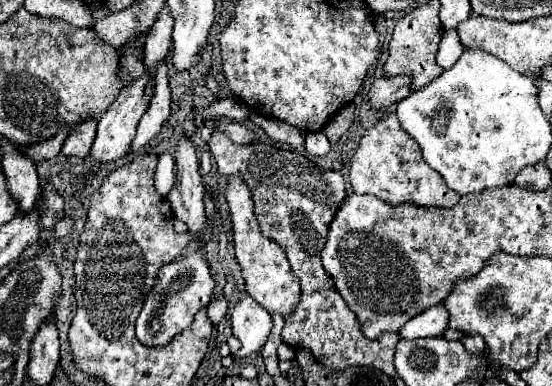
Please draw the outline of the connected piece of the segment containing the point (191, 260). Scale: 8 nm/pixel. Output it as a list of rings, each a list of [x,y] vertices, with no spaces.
[[[190,251],[180,259],[164,265],[154,281],[150,297],[146,299],[138,319],[136,319],[136,337],[140,343],[148,347],[164,347],[172,341],[172,337],[184,331],[194,315],[205,308],[212,301],[216,281],[212,279],[206,253],[204,251]]]

